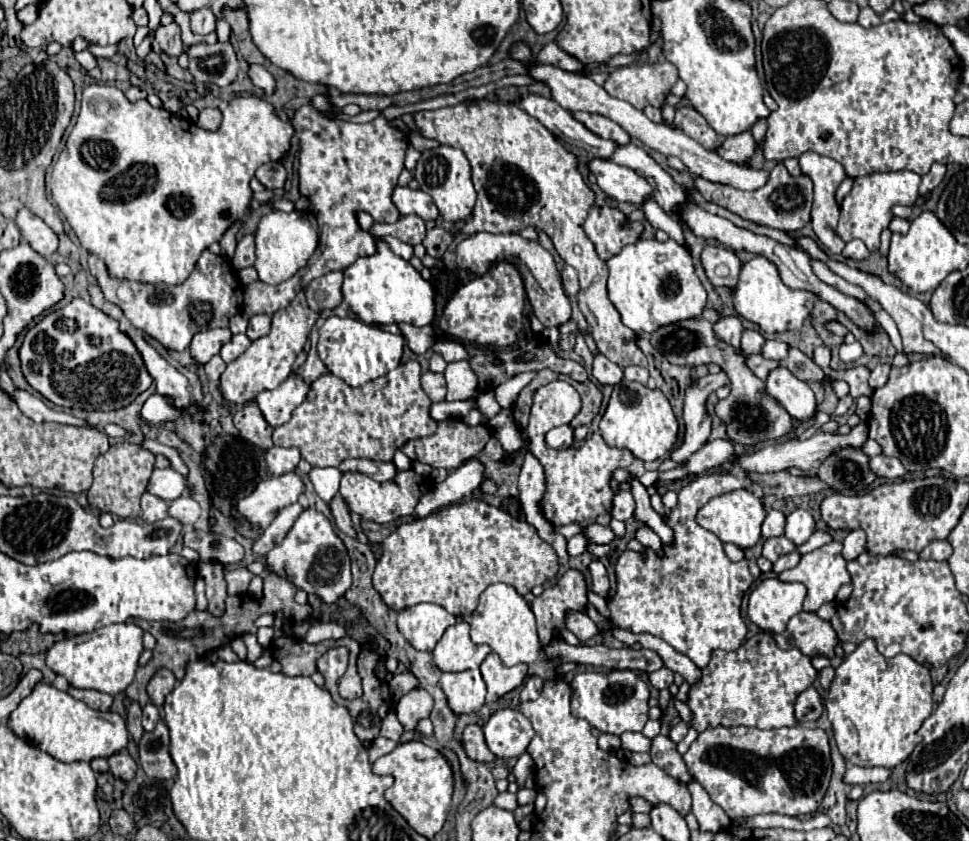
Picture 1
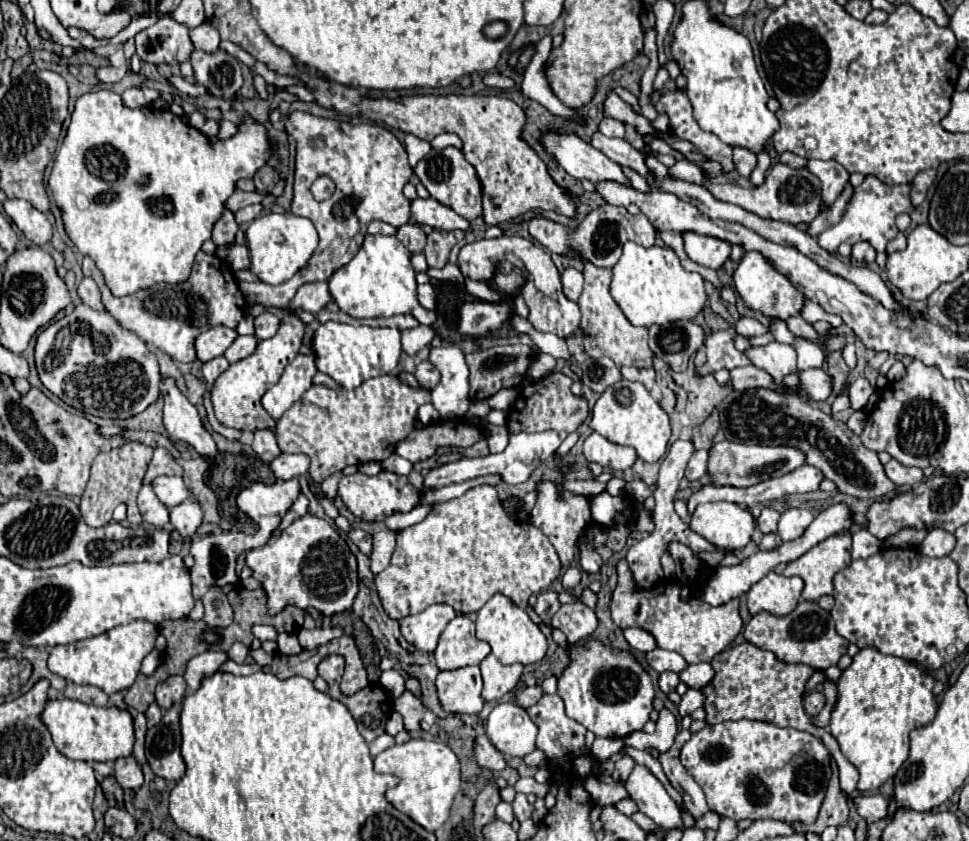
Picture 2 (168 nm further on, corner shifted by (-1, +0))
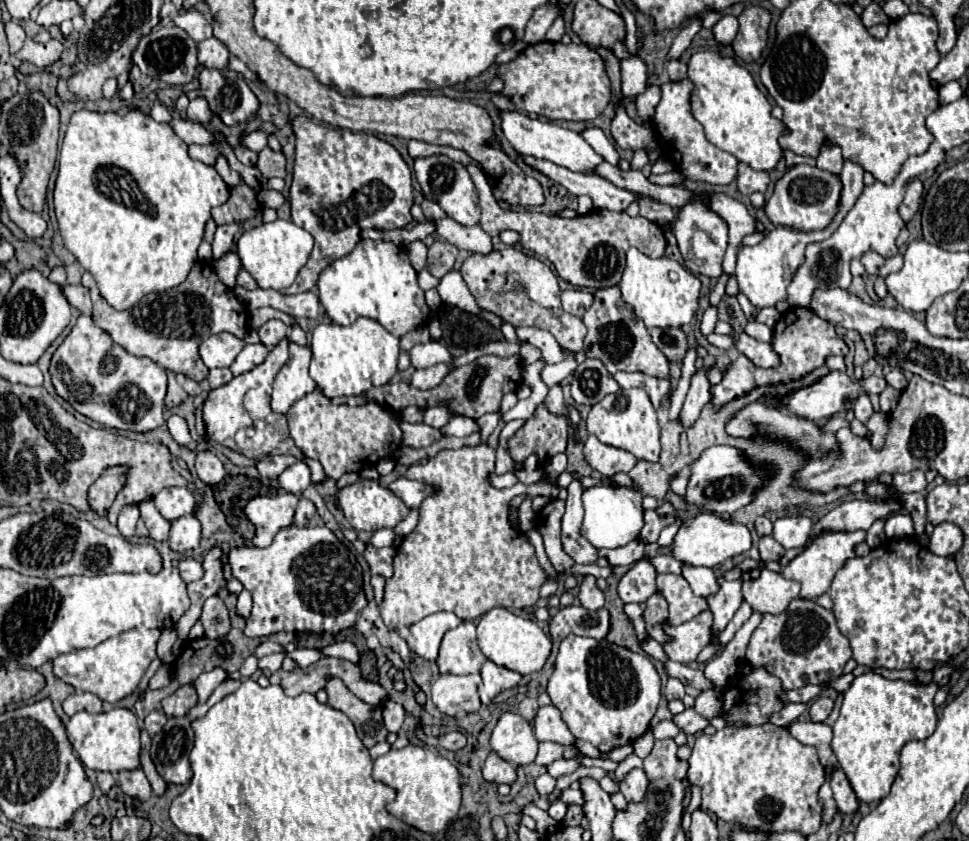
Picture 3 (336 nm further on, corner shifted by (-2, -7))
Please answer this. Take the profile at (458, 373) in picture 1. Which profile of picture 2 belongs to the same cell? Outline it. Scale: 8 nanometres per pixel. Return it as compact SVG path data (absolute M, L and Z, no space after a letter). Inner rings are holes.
M457 345L431 347L429 361L439 369L441 381L431 389L431 403L441 419L463 419L469 407L469 369L463 351Z

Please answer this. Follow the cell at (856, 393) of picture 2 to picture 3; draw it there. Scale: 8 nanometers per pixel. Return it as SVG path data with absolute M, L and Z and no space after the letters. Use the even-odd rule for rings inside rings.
M860 394L860 396L856 398L852 410L854 410L854 414L856 414L856 418L858 418L860 422L866 422L866 420L872 416L872 412L874 412L868 394Z

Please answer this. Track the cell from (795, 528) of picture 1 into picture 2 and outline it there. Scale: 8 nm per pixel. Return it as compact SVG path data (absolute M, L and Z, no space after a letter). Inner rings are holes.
M787 509L785 513L781 513L779 525L777 525L777 529L781 529L781 539L783 541L799 539L803 535L803 531L809 527L811 521L813 521L811 511L807 511L807 509Z

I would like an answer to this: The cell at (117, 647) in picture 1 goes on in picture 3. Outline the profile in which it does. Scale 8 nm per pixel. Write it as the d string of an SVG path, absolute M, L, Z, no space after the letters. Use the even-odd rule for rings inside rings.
M130 630L116 638L108 638L102 644L86 650L76 650L70 654L60 654L54 658L54 674L66 684L74 686L78 692L92 692L104 702L118 702L124 696L136 692L144 672L156 658L156 642L160 630Z

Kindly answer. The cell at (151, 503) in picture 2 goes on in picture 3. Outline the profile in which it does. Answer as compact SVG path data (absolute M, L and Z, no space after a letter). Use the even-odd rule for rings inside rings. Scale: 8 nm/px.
M144 500L138 504L140 508L140 516L146 524L146 528L150 530L150 538L152 540L166 540L168 538L168 532L170 532L170 522L156 510L154 502L152 500Z

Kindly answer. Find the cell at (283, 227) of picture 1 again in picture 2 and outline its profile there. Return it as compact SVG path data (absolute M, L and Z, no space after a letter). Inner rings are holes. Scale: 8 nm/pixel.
M267 213L251 221L245 231L245 245L249 247L251 255L251 273L257 275L263 283L279 285L289 281L313 255L317 247L317 231L315 225L293 213Z

